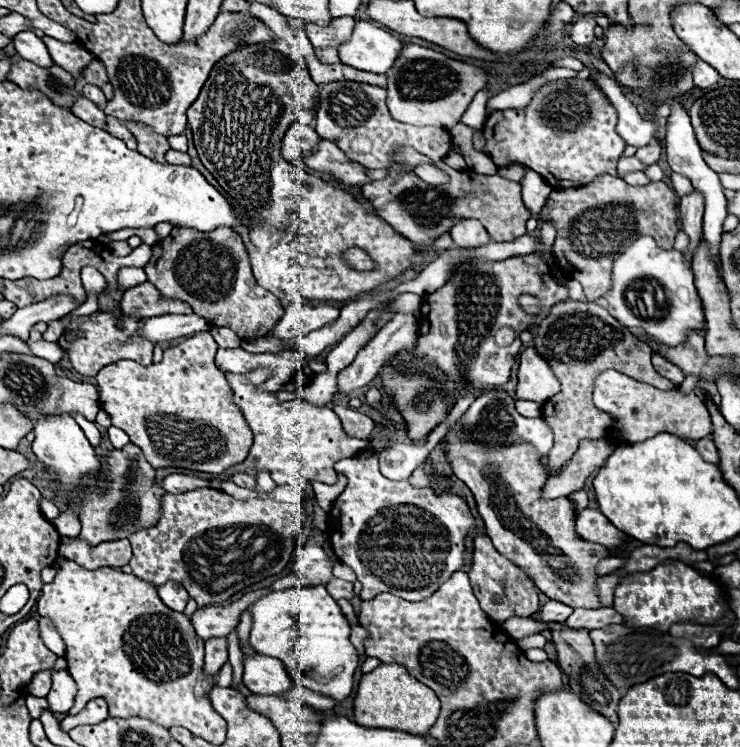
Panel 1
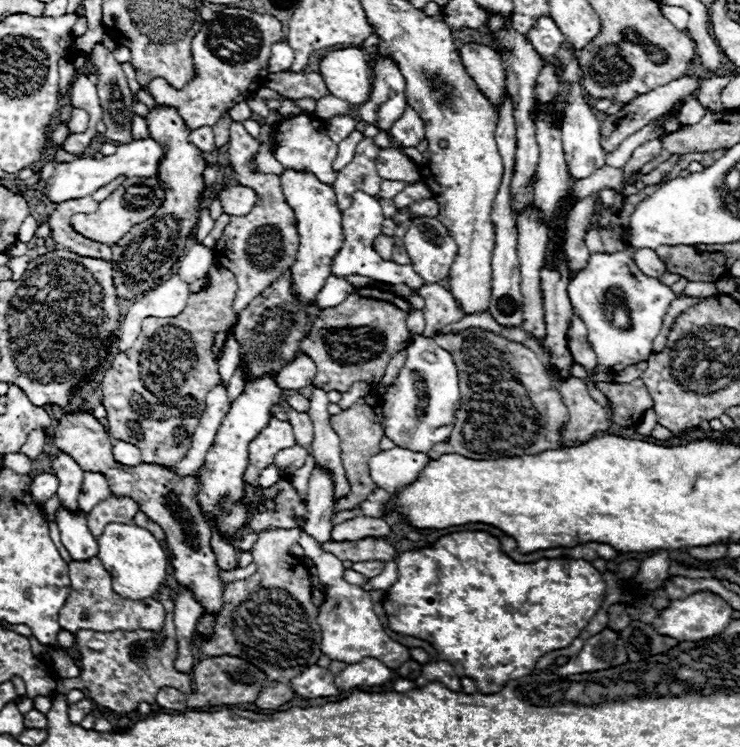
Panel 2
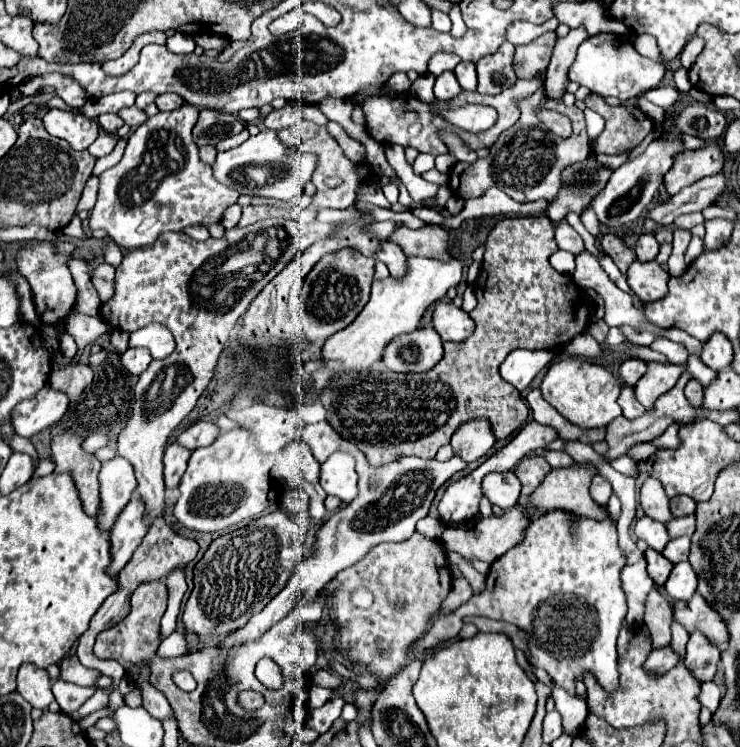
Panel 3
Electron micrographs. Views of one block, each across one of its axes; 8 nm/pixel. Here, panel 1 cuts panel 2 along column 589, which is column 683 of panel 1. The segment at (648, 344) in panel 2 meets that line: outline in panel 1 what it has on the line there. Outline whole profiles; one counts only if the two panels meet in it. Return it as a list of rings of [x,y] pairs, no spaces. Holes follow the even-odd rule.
[[[650,236],[638,238],[630,248],[626,248],[612,266],[612,290],[606,292],[602,298],[596,300],[600,306],[604,306],[620,324],[626,328],[642,328],[646,336],[664,342],[666,346],[676,346],[686,340],[686,328],[696,330],[698,334],[704,334],[704,310],[698,300],[698,292],[694,288],[694,274],[690,266],[684,262],[682,254],[678,250],[662,250],[656,246],[656,242]],[[642,278],[656,282],[664,294],[668,308],[664,310],[664,316],[660,320],[654,318],[642,318],[638,316],[638,298],[642,292]]]

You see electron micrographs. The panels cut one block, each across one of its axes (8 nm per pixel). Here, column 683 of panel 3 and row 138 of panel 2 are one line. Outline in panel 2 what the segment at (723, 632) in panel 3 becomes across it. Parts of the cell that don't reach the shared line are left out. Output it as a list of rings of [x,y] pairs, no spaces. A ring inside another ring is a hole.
[[[682,76],[682,78],[678,78],[678,80],[672,80],[672,82],[664,84],[664,86],[654,88],[652,92],[648,92],[648,94],[644,94],[644,96],[638,96],[638,98],[632,100],[628,106],[624,106],[620,112],[616,112],[616,114],[612,114],[612,116],[606,116],[606,118],[602,120],[602,148],[604,148],[606,152],[618,148],[618,144],[620,144],[624,138],[628,138],[630,134],[638,132],[640,128],[644,128],[652,118],[658,118],[658,116],[662,116],[664,112],[670,112],[670,108],[672,108],[678,100],[684,100],[686,96],[690,96],[690,94],[692,94],[694,90],[698,90],[698,88],[700,88],[700,82],[698,82],[696,78],[692,78],[692,76]]]

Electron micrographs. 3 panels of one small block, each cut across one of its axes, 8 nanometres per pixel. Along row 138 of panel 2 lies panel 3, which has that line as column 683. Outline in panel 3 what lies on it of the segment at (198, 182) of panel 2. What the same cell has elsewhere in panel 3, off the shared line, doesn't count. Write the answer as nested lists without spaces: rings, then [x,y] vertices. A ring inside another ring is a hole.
[[[708,144],[700,150],[686,150],[684,154],[676,156],[674,166],[664,176],[664,186],[670,196],[680,192],[686,186],[692,186],[694,182],[714,176],[724,166],[724,154],[716,144]]]

